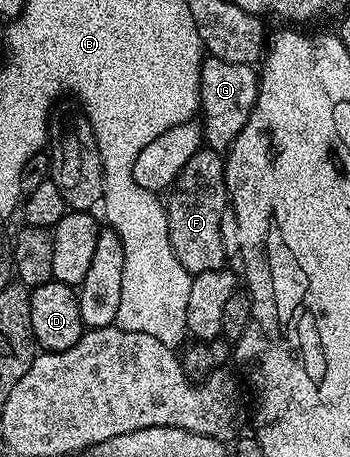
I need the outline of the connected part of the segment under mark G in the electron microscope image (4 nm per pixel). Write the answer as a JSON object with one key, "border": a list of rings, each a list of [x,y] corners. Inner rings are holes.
{"border":[[[204,57],[203,67],[199,70],[199,104],[203,141],[210,149],[220,152],[230,150],[233,140],[237,140],[241,128],[245,128],[253,112],[258,91],[259,80],[255,66],[229,64],[220,58]]]}

